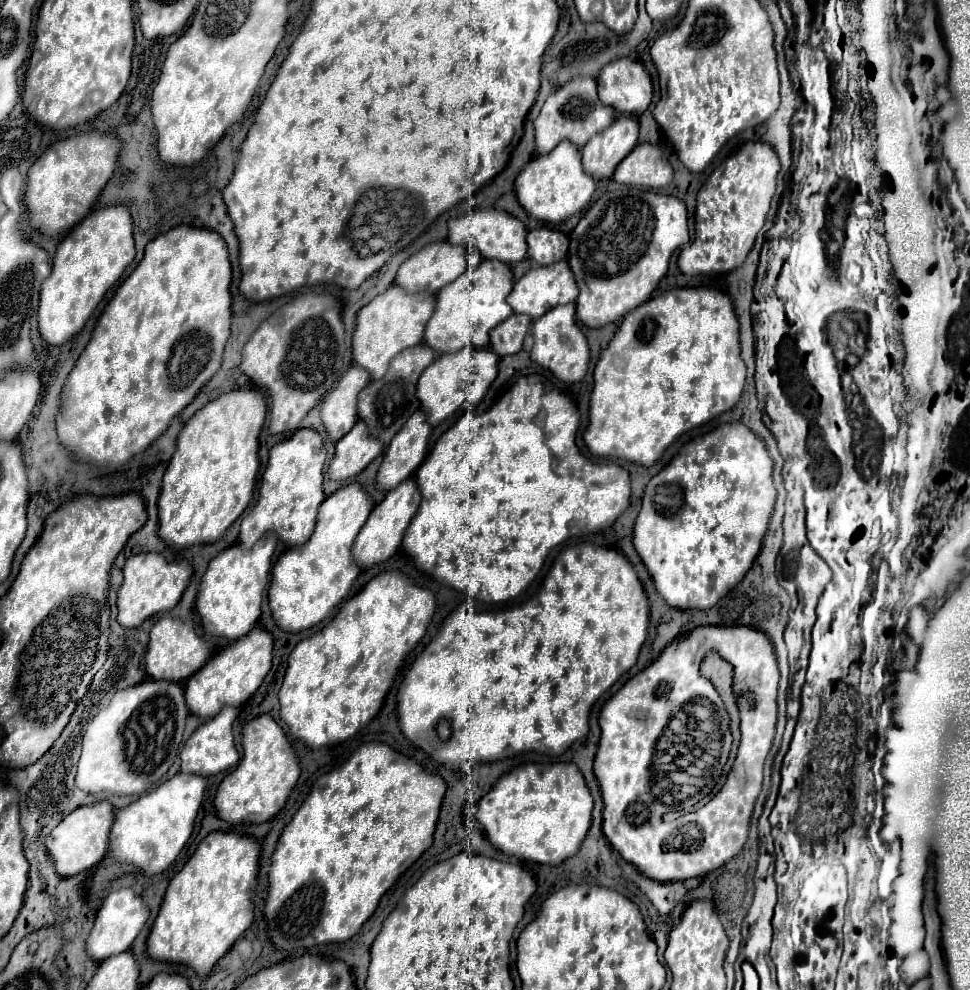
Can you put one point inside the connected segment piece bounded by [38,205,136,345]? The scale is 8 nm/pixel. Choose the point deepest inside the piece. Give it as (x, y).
(93, 256)

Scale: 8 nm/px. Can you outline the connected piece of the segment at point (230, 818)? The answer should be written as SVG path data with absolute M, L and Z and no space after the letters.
M260 715L246 723L242 729L242 747L242 761L224 777L216 791L216 811L218 817L228 823L264 823L284 807L292 787L296 785L300 777L298 757L272 715Z

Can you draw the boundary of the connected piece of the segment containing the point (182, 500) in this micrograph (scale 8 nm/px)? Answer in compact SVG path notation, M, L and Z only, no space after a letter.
M244 387L210 401L184 425L158 497L158 533L170 547L186 549L196 543L218 541L248 507L260 467L258 437L264 417L264 395Z

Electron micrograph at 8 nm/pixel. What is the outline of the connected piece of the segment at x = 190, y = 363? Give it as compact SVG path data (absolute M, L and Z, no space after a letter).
M178 225L178 227L170 229L168 233L156 237L154 241L150 241L146 245L144 259L132 271L132 275L118 287L116 295L112 297L112 301L104 309L104 313L98 319L98 325L96 325L96 329L92 333L90 343L86 345L80 359L76 361L76 365L70 371L70 375L68 375L68 379L64 383L64 389L62 389L62 405L60 405L60 411L56 415L56 429L58 429L60 443L66 449L70 449L76 459L86 461L86 463L94 463L98 467L114 467L114 469L124 467L130 457L142 453L152 441L156 441L168 429L170 421L186 405L190 405L194 401L200 387L220 369L220 363L222 363L222 351L224 351L226 339L230 335L230 319L228 317L232 317L232 313L230 313L230 303L232 303L230 279L232 279L232 271L230 271L230 261L228 261L228 247L222 241L222 237L218 233L214 233L212 229Z

